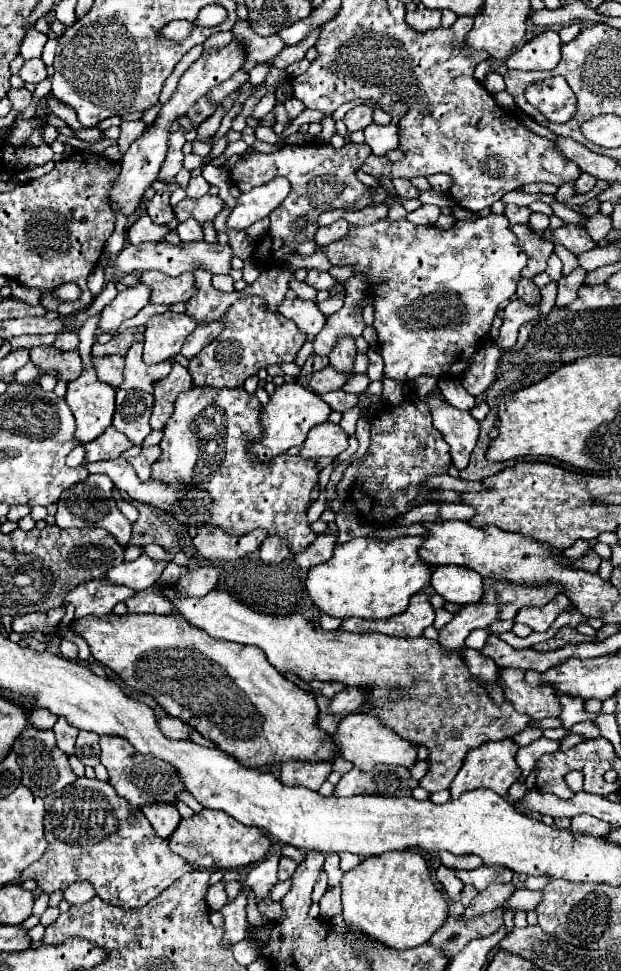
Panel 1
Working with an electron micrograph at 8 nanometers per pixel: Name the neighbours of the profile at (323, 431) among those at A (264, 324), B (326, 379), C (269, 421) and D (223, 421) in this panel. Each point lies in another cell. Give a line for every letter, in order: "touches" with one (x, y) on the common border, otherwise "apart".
A: apart
B: apart
C: touches (311, 428)
D: touches (306, 458)

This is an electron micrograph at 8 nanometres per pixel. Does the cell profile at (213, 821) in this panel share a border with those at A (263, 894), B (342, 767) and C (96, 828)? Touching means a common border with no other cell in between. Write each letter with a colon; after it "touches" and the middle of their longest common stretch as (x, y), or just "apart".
A: touches (263, 859)
B: apart
C: touches (178, 855)

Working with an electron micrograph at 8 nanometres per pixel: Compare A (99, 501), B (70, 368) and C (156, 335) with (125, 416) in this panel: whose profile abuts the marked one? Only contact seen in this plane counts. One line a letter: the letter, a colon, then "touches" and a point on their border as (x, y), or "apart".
A: apart
B: apart
C: apart

